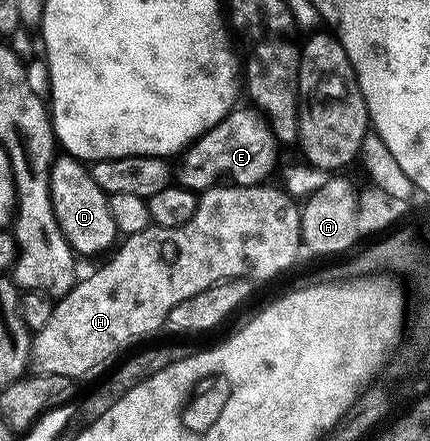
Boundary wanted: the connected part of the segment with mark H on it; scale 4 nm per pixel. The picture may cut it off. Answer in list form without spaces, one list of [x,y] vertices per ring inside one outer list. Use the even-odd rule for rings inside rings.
[[[220,184],[212,186],[210,190],[204,190],[199,194],[199,207],[193,216],[193,220],[189,220],[189,224],[185,224],[181,228],[161,228],[152,224],[146,230],[126,235],[122,239],[123,247],[121,247],[121,242],[118,249],[110,255],[112,258],[107,266],[95,271],[88,278],[80,277],[76,281],[75,287],[65,297],[58,299],[52,305],[49,324],[45,324],[45,328],[34,331],[31,338],[31,351],[29,353],[30,369],[36,374],[56,374],[57,376],[69,376],[76,380],[82,380],[90,370],[95,370],[98,366],[105,365],[114,354],[120,353],[119,355],[122,355],[124,352],[132,349],[130,346],[134,342],[139,342],[142,338],[147,338],[150,334],[157,333],[159,329],[162,331],[169,312],[173,312],[173,308],[177,308],[177,304],[181,304],[181,300],[189,300],[189,296],[197,296],[197,292],[205,292],[205,288],[215,286],[219,282],[226,282],[228,278],[242,278],[244,276],[251,280],[256,280],[255,278],[275,278],[282,270],[289,269],[294,264],[299,250],[301,251],[301,239],[303,236],[301,220],[299,219],[301,210],[297,205],[296,199],[292,198],[285,189],[280,188],[278,185],[276,187],[271,185],[237,186],[234,184]]]

